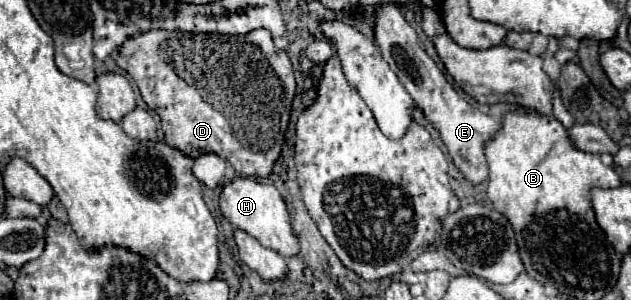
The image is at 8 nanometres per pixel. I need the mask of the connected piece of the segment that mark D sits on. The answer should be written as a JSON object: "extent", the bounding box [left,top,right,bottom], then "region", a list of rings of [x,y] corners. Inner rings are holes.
{"extent":[116,30,296,178],"region":[[[150,30],[128,38],[120,48],[116,64],[132,76],[148,108],[160,116],[164,142],[168,146],[184,152],[190,158],[214,152],[220,158],[226,158],[234,166],[234,170],[242,176],[268,178],[272,174],[272,166],[280,158],[286,140],[292,100],[296,94],[296,80],[290,58],[286,56],[284,50],[278,50],[274,46],[272,34],[268,30],[254,30],[244,36]]]}

